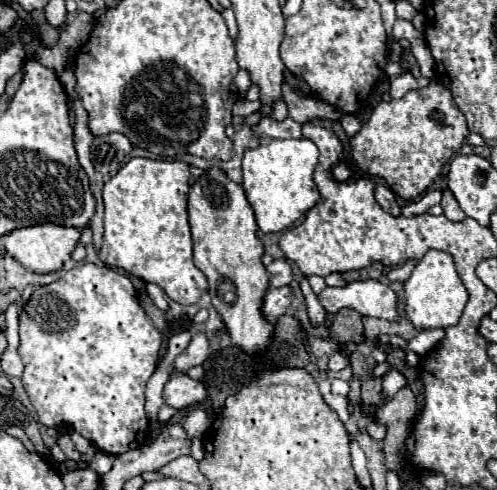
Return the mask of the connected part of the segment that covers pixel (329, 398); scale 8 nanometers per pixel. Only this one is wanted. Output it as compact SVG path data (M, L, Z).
M319 372L319 374L317 374L317 382L319 382L319 390L321 390L325 402L337 412L339 420L345 424L345 422L349 420L349 410L347 410L347 400L345 400L345 396L333 396L333 394L331 394L331 390L329 390L331 384L327 382L327 372Z

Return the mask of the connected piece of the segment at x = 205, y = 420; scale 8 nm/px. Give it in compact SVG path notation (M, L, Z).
M193 410L187 414L187 418L183 420L183 430L187 432L189 438L195 438L195 436L203 436L203 432L207 430L209 426L209 416L207 412L203 410Z

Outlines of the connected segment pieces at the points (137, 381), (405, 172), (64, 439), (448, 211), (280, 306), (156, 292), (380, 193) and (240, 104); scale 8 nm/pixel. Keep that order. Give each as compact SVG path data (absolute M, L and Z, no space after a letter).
M85 262L65 272L59 280L39 286L19 316L19 336L19 356L25 364L21 380L41 424L53 428L71 426L95 448L113 456L145 444L149 424L143 408L145 384L157 368L163 336L139 306L127 274Z
M431 80L425 88L411 90L399 100L381 102L351 138L349 158L333 168L333 176L339 182L351 180L353 174L379 176L399 198L415 200L435 182L443 164L461 150L467 136L465 116L451 100L449 88Z
M59 434L57 444L59 444L59 448L65 452L67 458L71 458L71 460L81 460L81 454L75 450L75 444L71 442L69 434Z
M443 190L443 200L441 200L441 206L443 206L443 214L445 214L451 222L463 222L463 220L465 220L463 210L459 208L457 200L451 196L451 192L449 192L449 190Z
M275 288L275 290L269 290L263 298L263 306L261 306L261 312L265 316L267 322L275 322L279 316L283 316L287 312L291 304L291 288Z
M147 284L147 294L149 298L155 302L157 308L161 310L167 310L167 300L165 300L165 292L157 286L157 284Z
M377 186L377 202L391 216L401 216L401 208L399 208L399 204L395 200L395 194L387 186Z
M241 98L241 100L237 100L237 104L233 106L232 115L249 116L249 114L253 114L253 112L257 112L257 110L261 110L261 108L263 108L261 100L251 102L251 100L247 100L247 98Z

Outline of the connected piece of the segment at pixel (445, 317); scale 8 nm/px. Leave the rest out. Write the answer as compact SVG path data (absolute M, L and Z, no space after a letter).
M429 250L421 258L421 262L417 262L415 270L405 282L405 302L407 302L407 316L419 330L455 326L467 304L467 290L455 270L453 256L447 252Z

